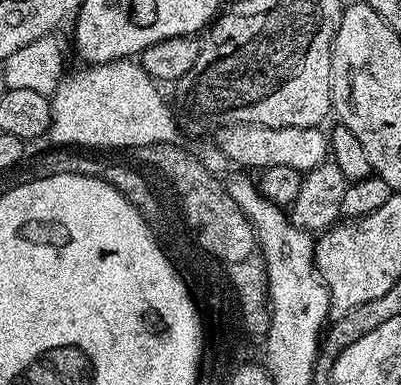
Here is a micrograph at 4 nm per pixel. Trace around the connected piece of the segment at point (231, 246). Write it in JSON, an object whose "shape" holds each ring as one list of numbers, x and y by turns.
{"shape":[[160,142,158,144,150,144,135,148,138,159,141,164,158,170,161,176,168,177,173,180,175,191,179,204,183,205,186,210,187,223,189,228,201,227,202,229,202,243,206,247,210,247,212,251,218,251,220,255,224,255,226,259,244,259,250,249,252,249,252,238,256,236,253,231,252,224,245,216,244,212,234,203,233,197,228,193,227,186,213,173,208,171,206,164,189,149,184,149,185,146,170,142]]}

